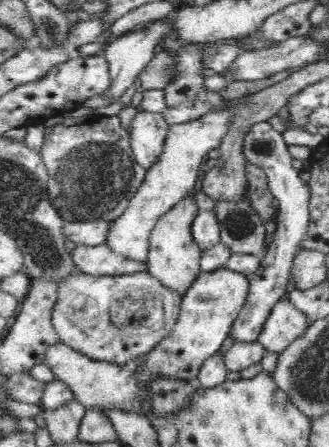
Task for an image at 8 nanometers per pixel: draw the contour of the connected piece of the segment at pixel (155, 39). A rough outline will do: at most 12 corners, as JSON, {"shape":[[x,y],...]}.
{"shape":[[169,17],[107,44],[102,56],[112,85],[101,95],[120,98],[173,33]]}

